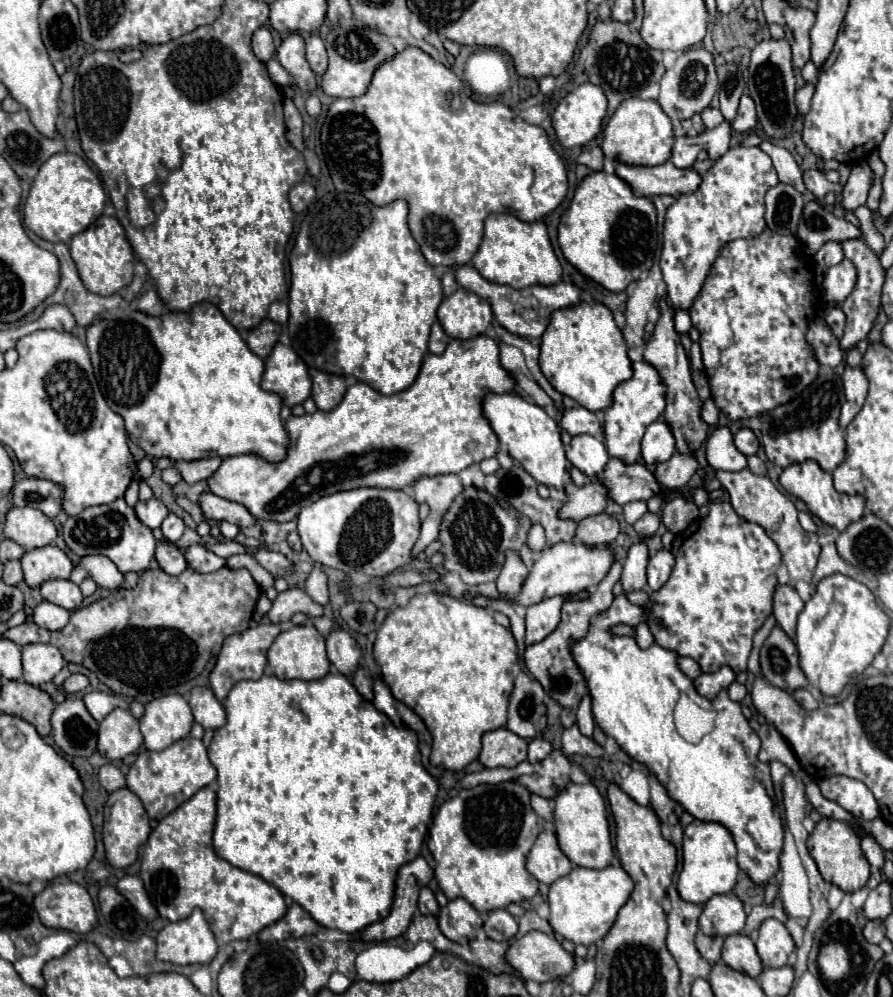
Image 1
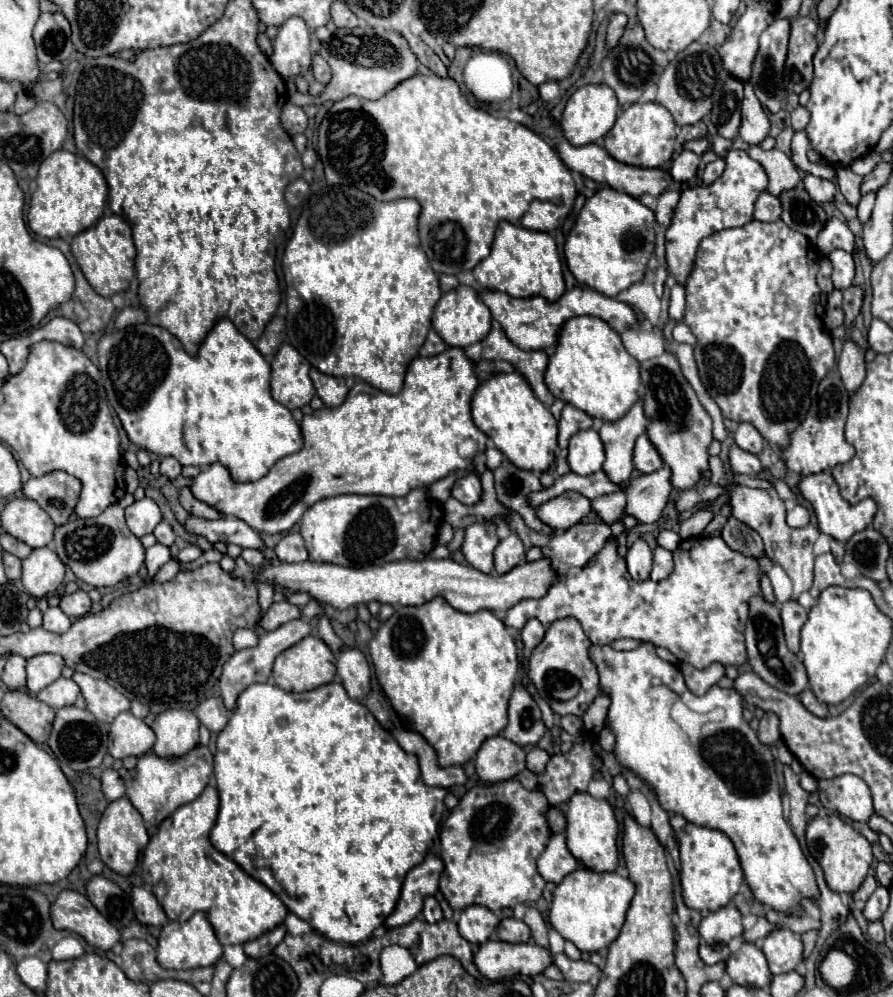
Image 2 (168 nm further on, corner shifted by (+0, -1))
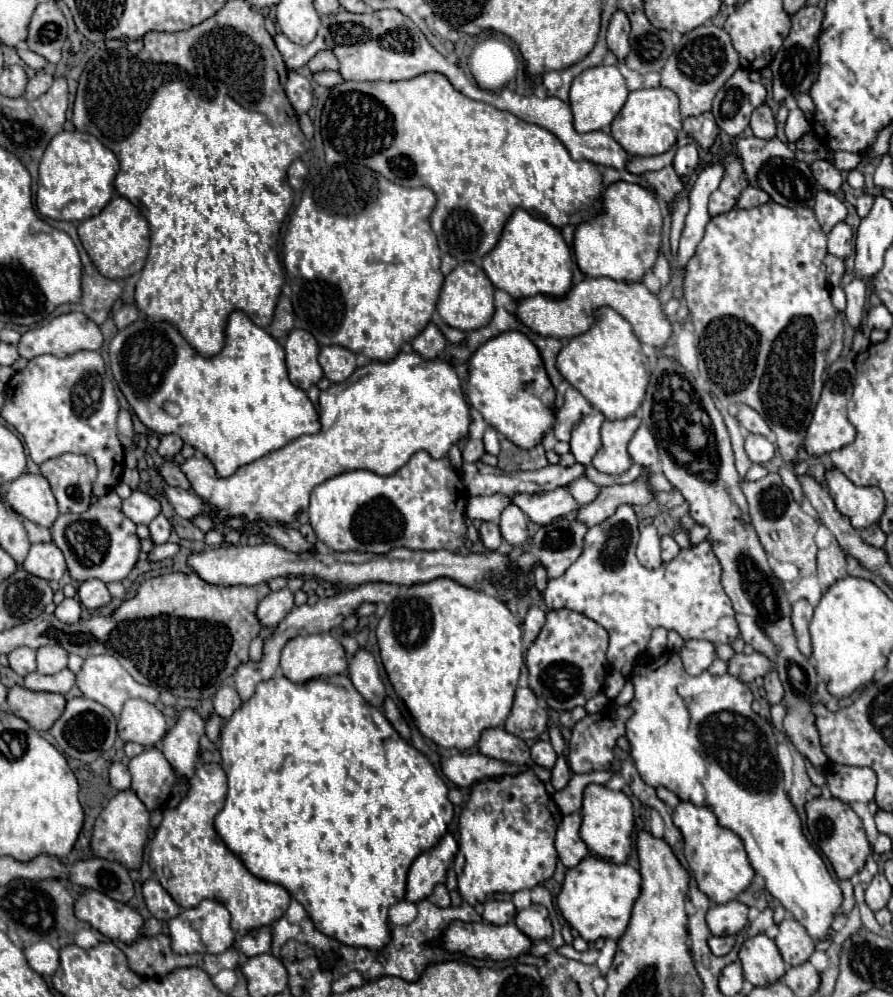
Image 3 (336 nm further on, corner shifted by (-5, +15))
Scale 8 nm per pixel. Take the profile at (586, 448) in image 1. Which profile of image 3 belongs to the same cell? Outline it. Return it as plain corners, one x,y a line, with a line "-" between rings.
595,410
589,416
583,416
579,420
579,424
575,426
571,433
569,441
570,452
573,452
575,460
581,464
589,464
593,460
593,456
599,452
601,448
601,422
605,420
605,416

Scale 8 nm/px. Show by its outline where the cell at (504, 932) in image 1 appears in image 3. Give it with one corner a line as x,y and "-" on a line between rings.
531,904
529,908
519,910
515,916
515,924
531,940
545,940
553,934
549,914
541,904

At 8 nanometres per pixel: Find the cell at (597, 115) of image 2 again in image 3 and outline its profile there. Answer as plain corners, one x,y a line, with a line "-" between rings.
615,66
587,68
583,74
579,74
573,80
571,92
569,92
575,130
577,132
593,132
593,130
601,130
603,126
611,124
613,118
623,108
627,94
629,94
629,90
625,86
625,78
619,74
619,70

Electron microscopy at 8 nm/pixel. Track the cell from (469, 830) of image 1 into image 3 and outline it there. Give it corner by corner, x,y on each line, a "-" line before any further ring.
531,768
471,786
469,802
459,816
459,852
455,856
457,890
471,906
487,896
535,888
555,872
555,830
563,814

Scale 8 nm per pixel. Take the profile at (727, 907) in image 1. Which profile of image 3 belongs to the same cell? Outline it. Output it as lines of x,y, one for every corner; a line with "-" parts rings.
739,900
715,904
707,912
707,924
715,936
737,934
747,924
747,906

